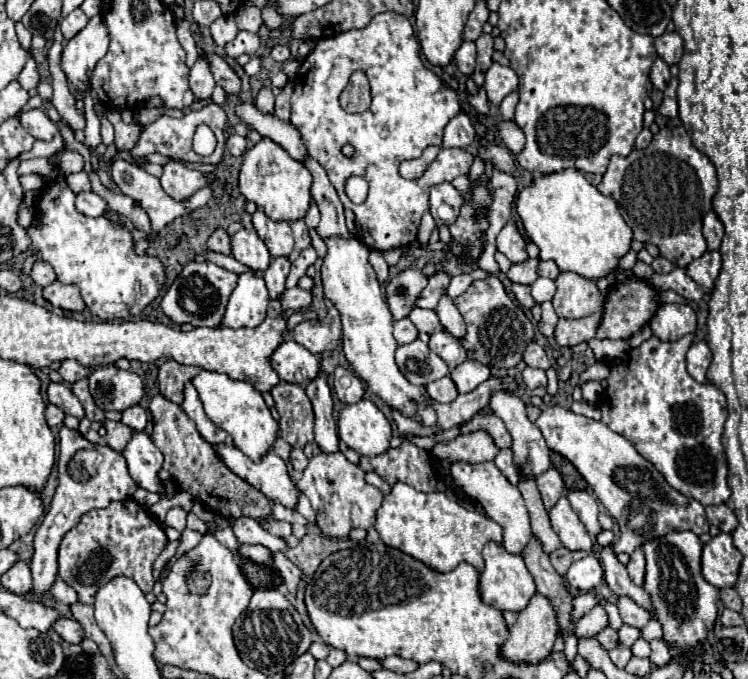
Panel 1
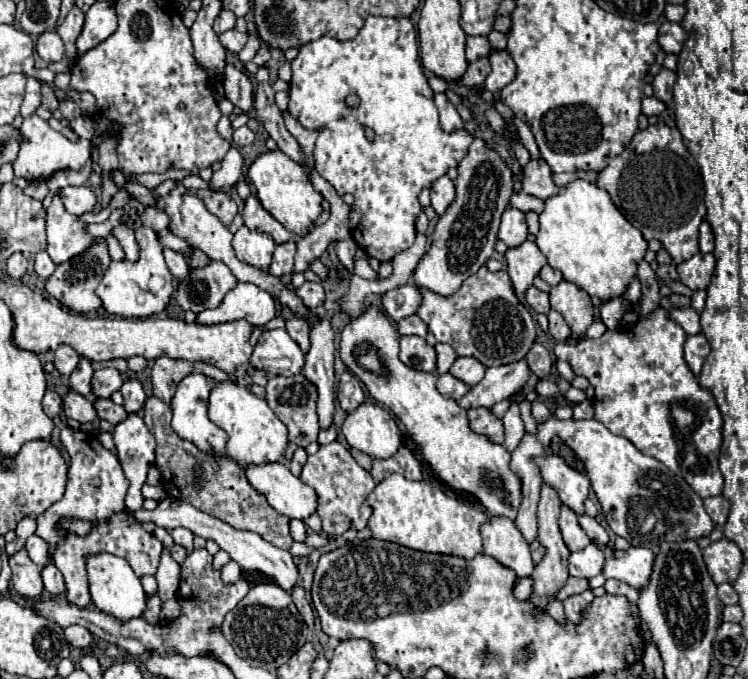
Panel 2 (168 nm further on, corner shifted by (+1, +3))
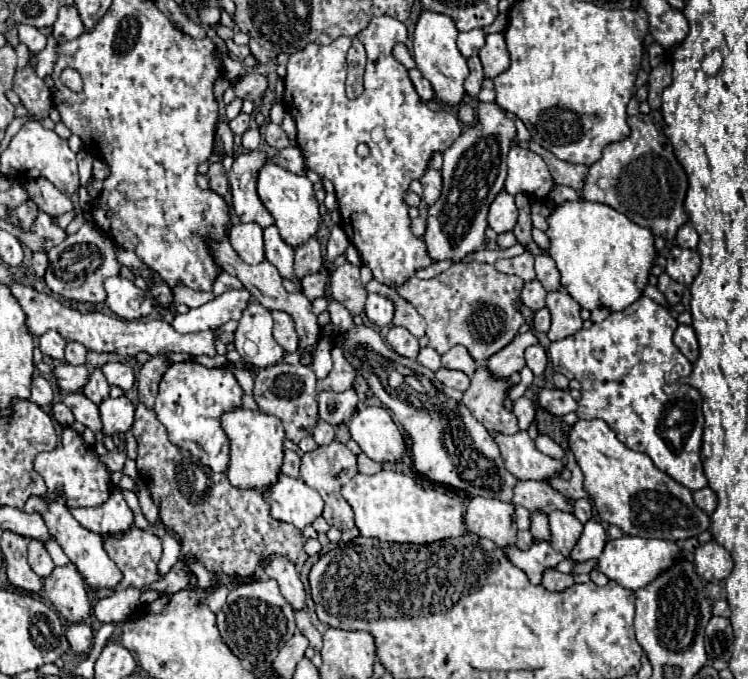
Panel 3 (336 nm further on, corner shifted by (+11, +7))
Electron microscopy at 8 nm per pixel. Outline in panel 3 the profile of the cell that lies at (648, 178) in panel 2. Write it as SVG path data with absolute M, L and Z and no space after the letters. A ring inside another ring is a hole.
M645 114L629 116L627 124L631 128L631 134L621 142L613 142L609 146L605 146L603 158L589 168L581 196L589 202L607 204L641 226L649 226L655 236L663 236L667 240L673 240L677 230L687 222L687 214L683 210L683 200L687 194L687 176L673 154L671 142L663 134L657 132L657 128L649 120L649 116L645 116Z

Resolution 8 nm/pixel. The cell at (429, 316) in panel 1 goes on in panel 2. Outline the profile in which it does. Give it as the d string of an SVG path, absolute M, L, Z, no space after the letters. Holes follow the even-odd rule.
M483 266L479 272L467 278L451 298L441 298L429 290L421 292L423 306L417 310L417 316L427 324L429 332L433 332L439 342L455 346L459 356L473 356L487 368L501 366L523 360L535 342L533 318L517 300L511 278L503 270L493 274Z

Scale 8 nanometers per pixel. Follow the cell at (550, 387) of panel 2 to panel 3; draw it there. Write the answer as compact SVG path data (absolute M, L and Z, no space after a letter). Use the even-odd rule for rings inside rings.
M541 390L539 402L545 410L549 410L555 416L565 416L569 412L577 410L577 402L571 398L569 390Z

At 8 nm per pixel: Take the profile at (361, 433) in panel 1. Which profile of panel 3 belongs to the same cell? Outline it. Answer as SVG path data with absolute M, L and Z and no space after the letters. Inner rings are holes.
M363 408L349 420L347 426L351 438L371 460L383 464L397 464L403 460L407 444L387 408Z

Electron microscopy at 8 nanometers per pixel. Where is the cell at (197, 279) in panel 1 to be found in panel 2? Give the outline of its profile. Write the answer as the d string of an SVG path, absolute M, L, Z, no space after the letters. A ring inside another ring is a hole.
M209 262L203 268L189 268L187 278L177 286L175 300L183 312L191 310L199 314L207 308L217 308L235 284L237 278L223 262Z

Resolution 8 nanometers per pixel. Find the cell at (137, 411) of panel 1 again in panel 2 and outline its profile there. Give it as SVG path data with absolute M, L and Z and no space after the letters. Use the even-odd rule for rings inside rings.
M127 380L123 386L121 386L121 394L123 394L123 408L129 412L129 414L137 414L141 408L143 408L143 402L145 402L145 392L141 388L141 384L137 380Z

